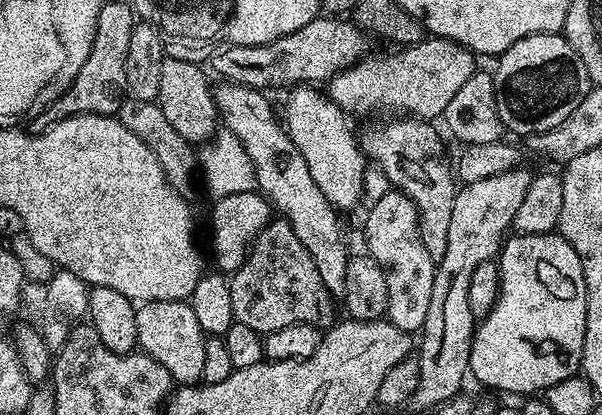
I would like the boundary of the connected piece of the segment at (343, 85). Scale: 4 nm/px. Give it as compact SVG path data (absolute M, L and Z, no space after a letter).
M439 36L423 38L418 44L411 44L401 50L390 50L387 56L367 54L355 62L350 68L338 72L328 81L328 97L332 103L342 108L347 114L362 112L365 108L387 108L390 114L405 114L410 118L421 118L433 121L434 116L441 117L445 113L448 102L452 102L452 94L472 78L476 70L475 53L451 40Z

